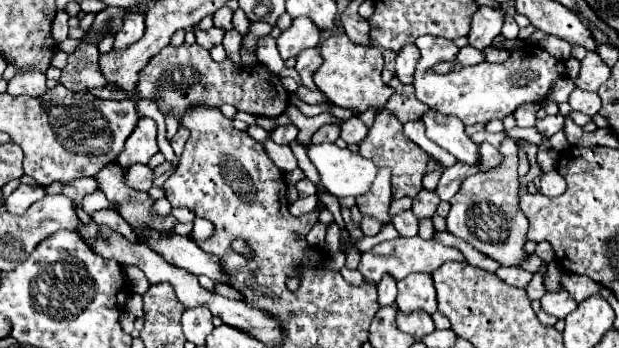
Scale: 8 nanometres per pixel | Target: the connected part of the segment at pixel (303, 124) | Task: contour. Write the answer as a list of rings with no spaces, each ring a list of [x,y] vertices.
[[[292,103],[286,107],[284,115],[290,117],[290,121],[300,129],[300,133],[298,133],[296,139],[298,139],[302,145],[308,145],[312,133],[314,133],[320,125],[326,125],[326,123],[334,123],[334,121],[338,121],[338,119],[336,119],[334,115],[330,115],[330,113],[322,113],[322,115],[318,115],[318,117],[306,117],[306,115],[302,115],[300,109],[298,109],[296,105],[292,105]]]

